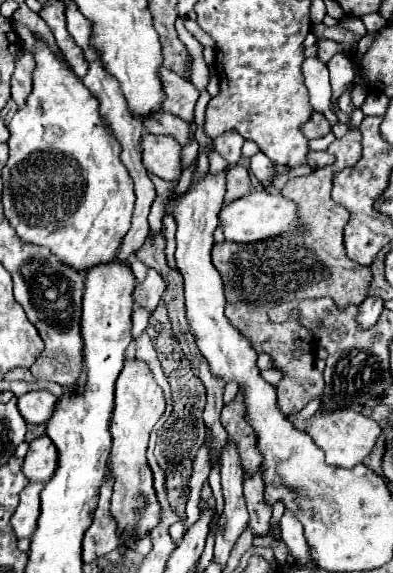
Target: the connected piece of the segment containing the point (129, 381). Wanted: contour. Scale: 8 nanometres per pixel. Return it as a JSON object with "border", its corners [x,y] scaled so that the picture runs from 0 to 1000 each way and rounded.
{"border":[[[323,627],[318,640],[293,668],[293,714],[282,735],[282,759],[288,759],[288,784],[282,784],[282,832],[288,832],[288,867],[277,881],[277,895],[298,909],[298,934],[303,934],[303,958],[323,962],[323,948],[313,930],[338,930],[349,937],[379,934],[389,920],[410,909],[410,881],[399,874],[389,853],[389,825],[374,808],[374,770],[389,742],[410,731],[420,717],[420,696],[410,675],[394,668],[374,634],[349,627]]]}

